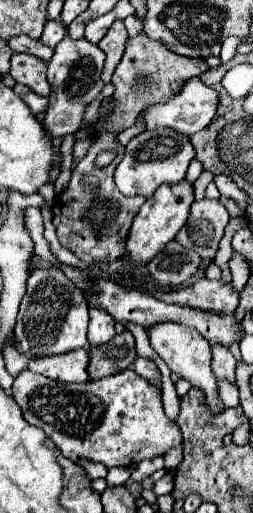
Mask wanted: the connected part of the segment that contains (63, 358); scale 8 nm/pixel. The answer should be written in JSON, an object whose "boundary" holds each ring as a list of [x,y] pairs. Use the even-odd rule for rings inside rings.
{"boundary":[[[77,349],[61,355],[47,355],[47,357],[29,357],[27,369],[33,373],[41,373],[55,381],[65,383],[87,383],[87,351]]]}

